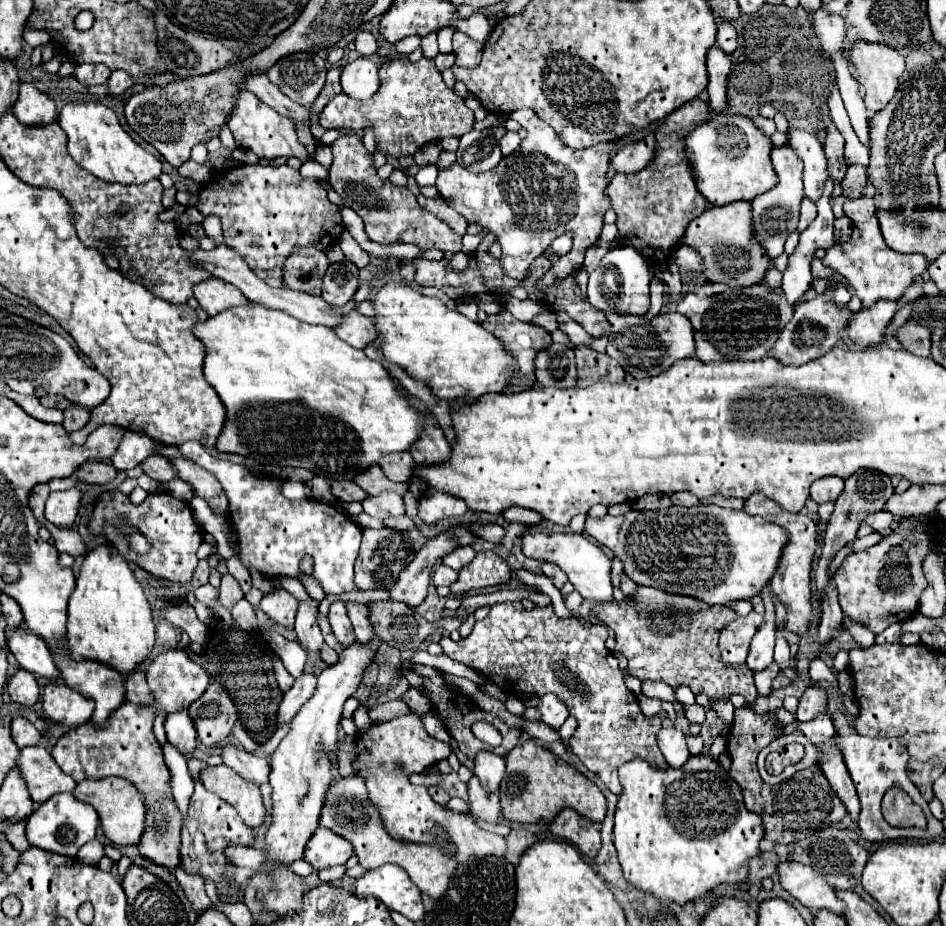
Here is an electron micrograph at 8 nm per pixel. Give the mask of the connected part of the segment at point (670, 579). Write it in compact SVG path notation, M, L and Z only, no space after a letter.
M671 505L669 509L657 509L657 511L627 511L621 517L605 515L601 519L587 517L585 521L585 533L597 539L601 545L609 547L625 567L625 573L637 583L647 585L679 595L691 595L695 599L703 599L711 605L725 605L729 601L739 599L751 599L755 595L761 595L765 603L765 621L759 625L755 637L751 639L747 665L753 671L761 671L773 663L773 647L775 647L775 605L769 595L769 581L777 571L783 547L787 545L787 531L775 523L765 521L763 517L751 517L745 511L733 511L723 509L717 505L697 505L697 507L679 507Z

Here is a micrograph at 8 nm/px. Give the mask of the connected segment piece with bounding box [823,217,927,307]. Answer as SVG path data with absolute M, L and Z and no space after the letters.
M877 217L855 225L847 243L835 243L831 249L827 249L823 265L831 267L851 283L863 307L871 307L877 299L899 301L907 287L927 271L927 259L923 259L923 255L899 255L887 247Z

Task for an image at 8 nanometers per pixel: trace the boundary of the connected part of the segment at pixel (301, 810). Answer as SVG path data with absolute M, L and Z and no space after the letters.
M319 615L319 627L325 635L325 643L333 647L339 655L337 665L321 671L317 679L317 689L309 703L295 715L291 721L291 731L287 737L279 743L277 749L281 749L281 769L275 767L271 773L271 787L273 787L273 823L267 829L265 835L265 857L267 863L291 863L295 859L303 859L305 843L313 835L313 831L319 825L319 811L323 807L323 795L327 793L327 787L333 783L331 775L331 757L335 756L338 743L338 729L343 711L343 703L357 691L365 669L373 663L377 649L383 645L383 639L375 635L371 643L351 643L349 647L343 647L337 643L329 623Z

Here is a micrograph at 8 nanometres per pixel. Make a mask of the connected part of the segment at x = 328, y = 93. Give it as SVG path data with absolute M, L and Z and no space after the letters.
M333 67L327 71L327 83L323 87L323 91L319 93L317 101L311 105L311 111L315 111L315 115L319 115L323 111L323 107L335 97L341 93L341 83L339 83L339 75L341 75L341 69L339 67Z

